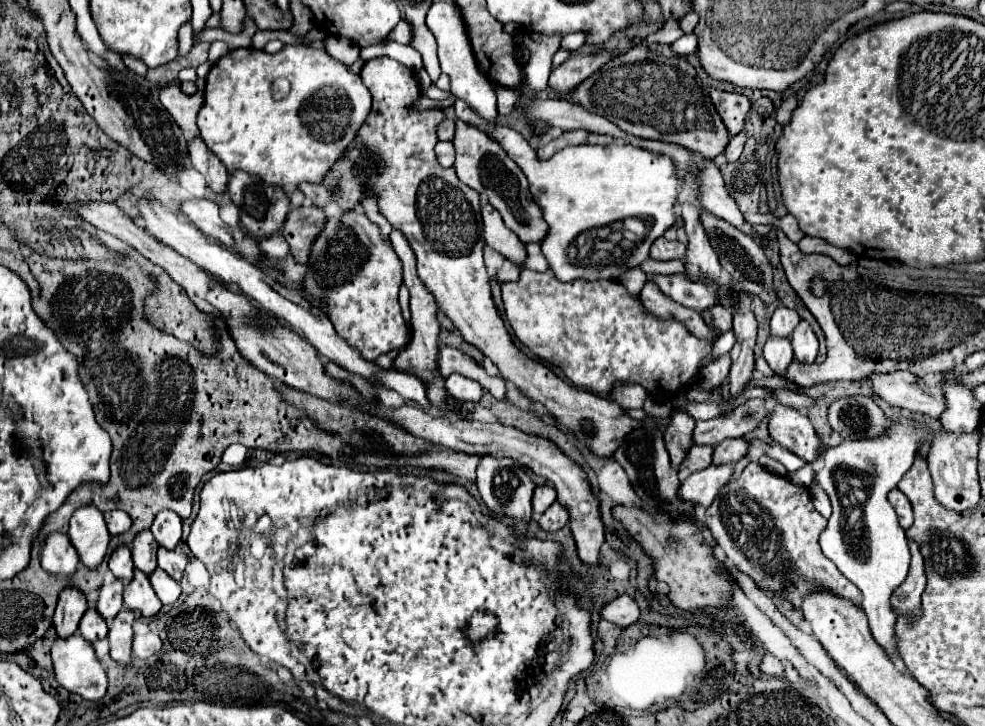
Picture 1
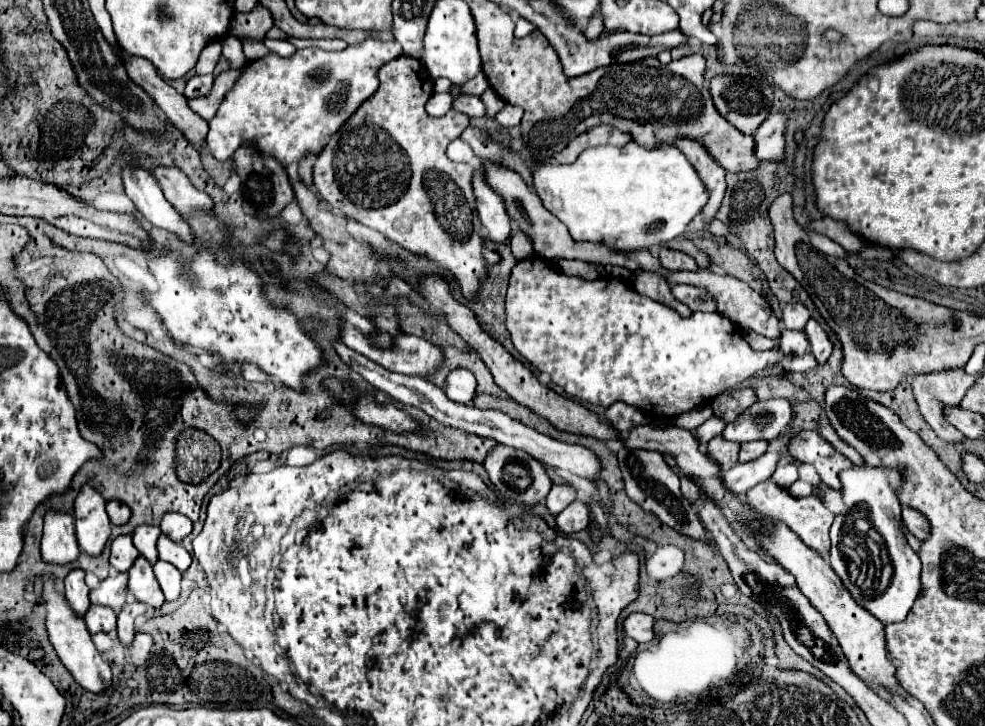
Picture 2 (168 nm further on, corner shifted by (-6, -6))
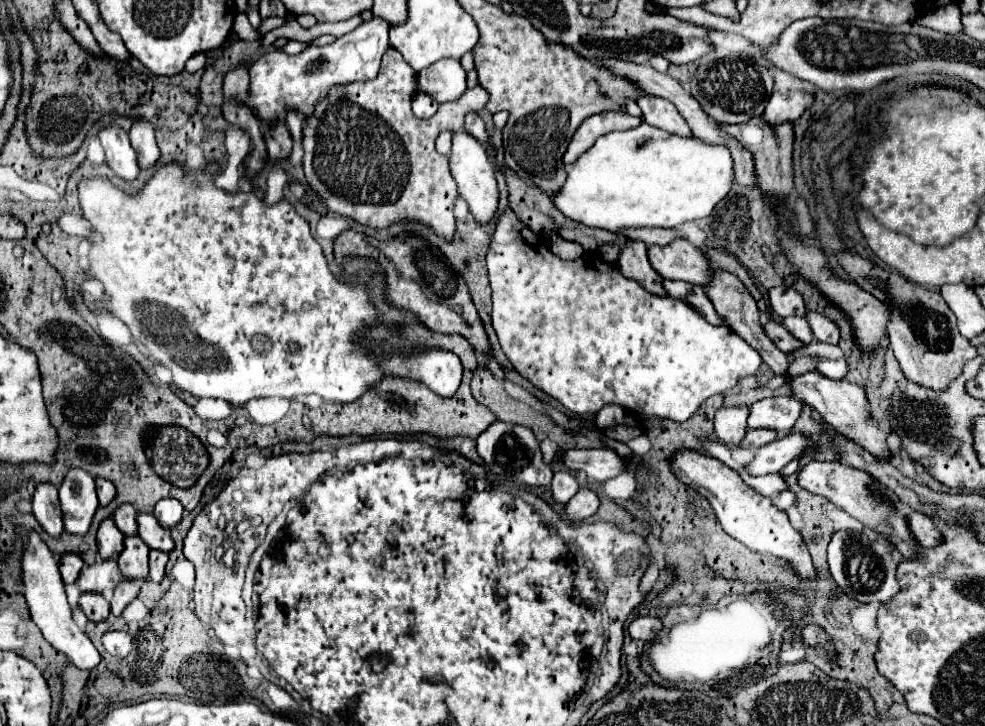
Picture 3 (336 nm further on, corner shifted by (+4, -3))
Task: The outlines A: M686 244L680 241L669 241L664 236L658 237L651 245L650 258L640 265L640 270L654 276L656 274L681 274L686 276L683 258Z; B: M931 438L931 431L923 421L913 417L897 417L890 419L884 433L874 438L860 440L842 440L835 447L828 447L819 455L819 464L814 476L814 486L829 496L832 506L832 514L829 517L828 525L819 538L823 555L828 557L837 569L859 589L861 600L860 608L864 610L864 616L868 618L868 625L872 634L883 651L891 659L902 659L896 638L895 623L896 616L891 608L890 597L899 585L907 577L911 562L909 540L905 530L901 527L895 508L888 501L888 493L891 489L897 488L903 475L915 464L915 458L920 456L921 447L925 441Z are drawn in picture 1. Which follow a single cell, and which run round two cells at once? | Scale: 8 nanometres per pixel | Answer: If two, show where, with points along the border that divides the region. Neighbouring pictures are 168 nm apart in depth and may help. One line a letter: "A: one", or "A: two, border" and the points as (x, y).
A: two, border (650, 258), (655, 260), (682, 260)
B: one

